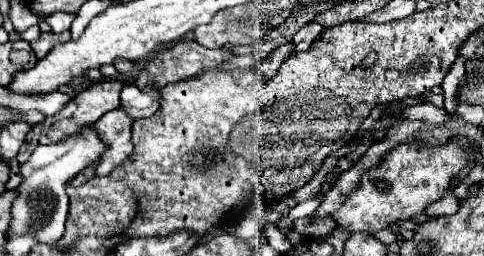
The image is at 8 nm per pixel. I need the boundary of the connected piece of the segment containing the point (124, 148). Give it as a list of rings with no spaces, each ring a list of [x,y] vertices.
[[[118,106],[118,108],[106,112],[94,124],[94,128],[96,128],[100,140],[106,144],[106,150],[96,168],[96,174],[108,176],[116,166],[120,166],[132,154],[132,142],[130,142],[132,118],[128,116],[124,106]]]

